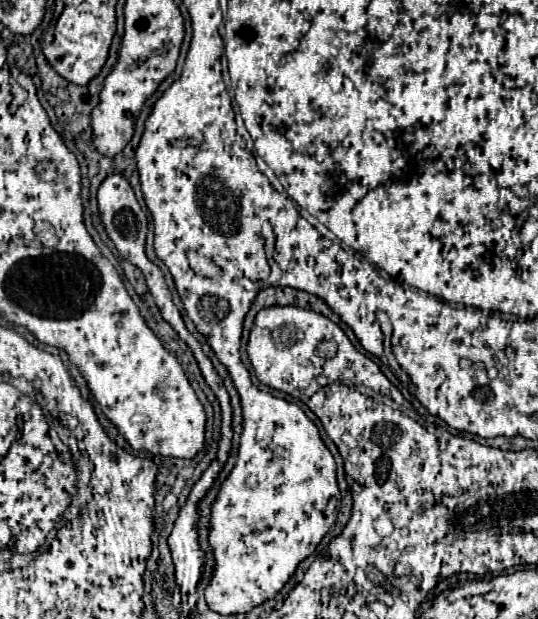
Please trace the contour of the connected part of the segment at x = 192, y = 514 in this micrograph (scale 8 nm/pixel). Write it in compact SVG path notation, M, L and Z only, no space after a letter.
M204 472L200 476L200 480L190 488L190 494L186 498L186 504L180 508L180 514L174 522L174 528L168 536L168 548L172 554L172 562L174 562L174 576L176 576L176 586L180 588L180 592L190 592L196 590L196 584L202 576L202 566L204 566L204 552L198 546L198 532L196 532L196 520L198 520L198 500L206 494L206 490L212 486L214 478L218 474L216 472Z

